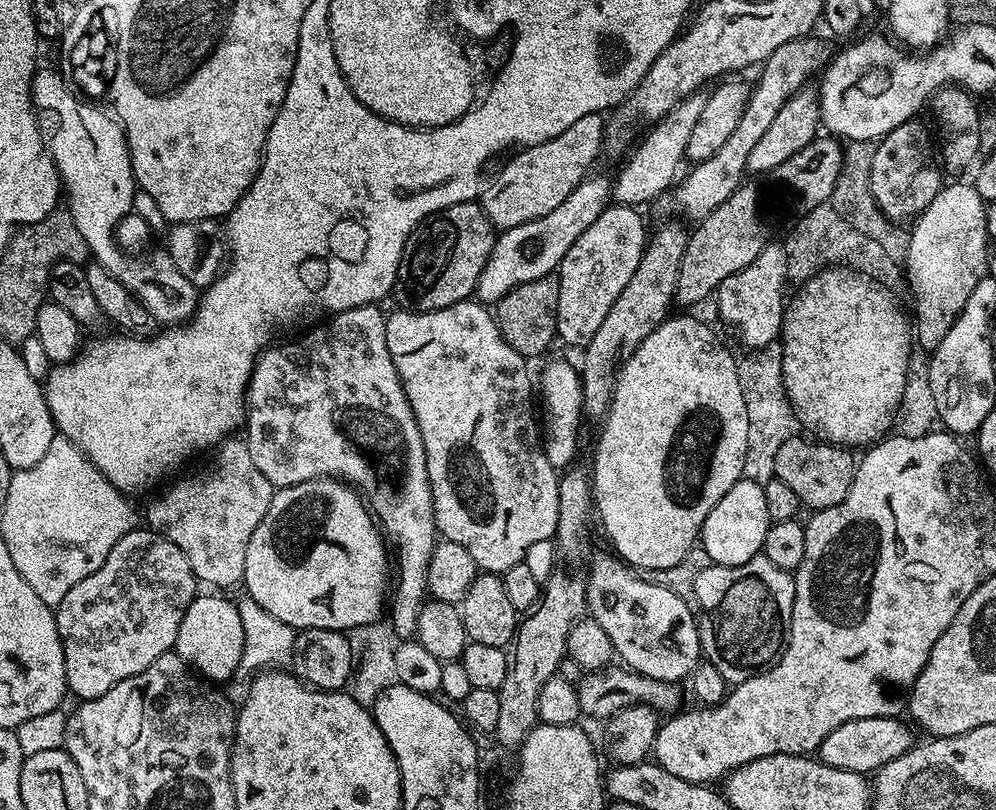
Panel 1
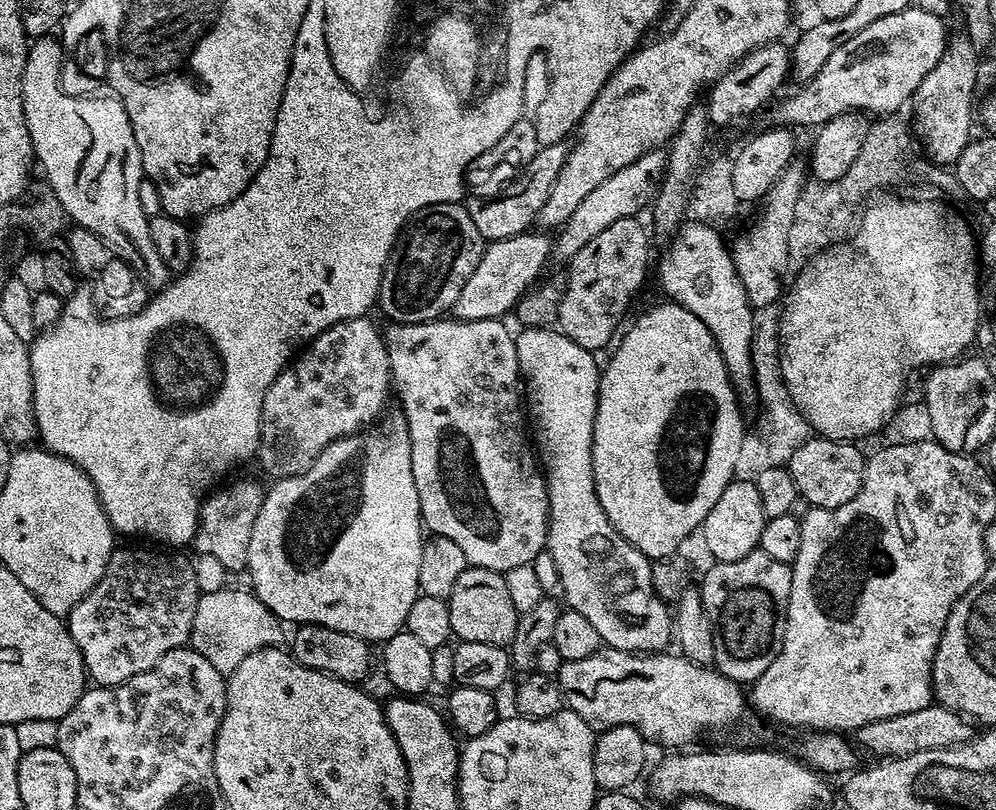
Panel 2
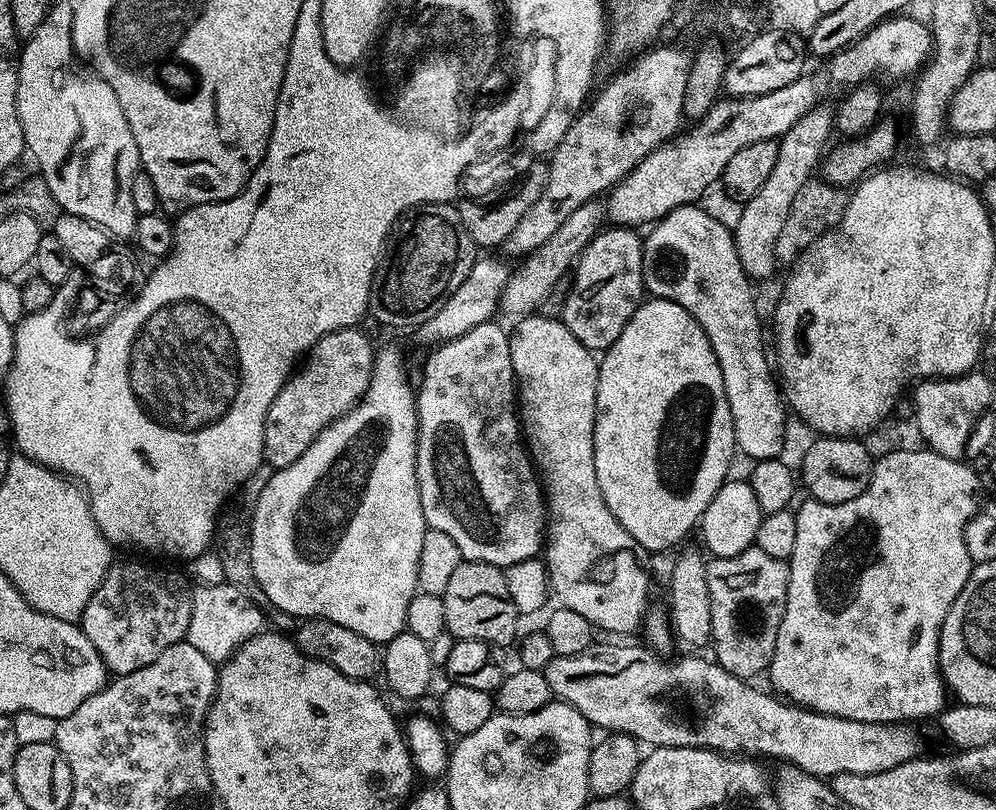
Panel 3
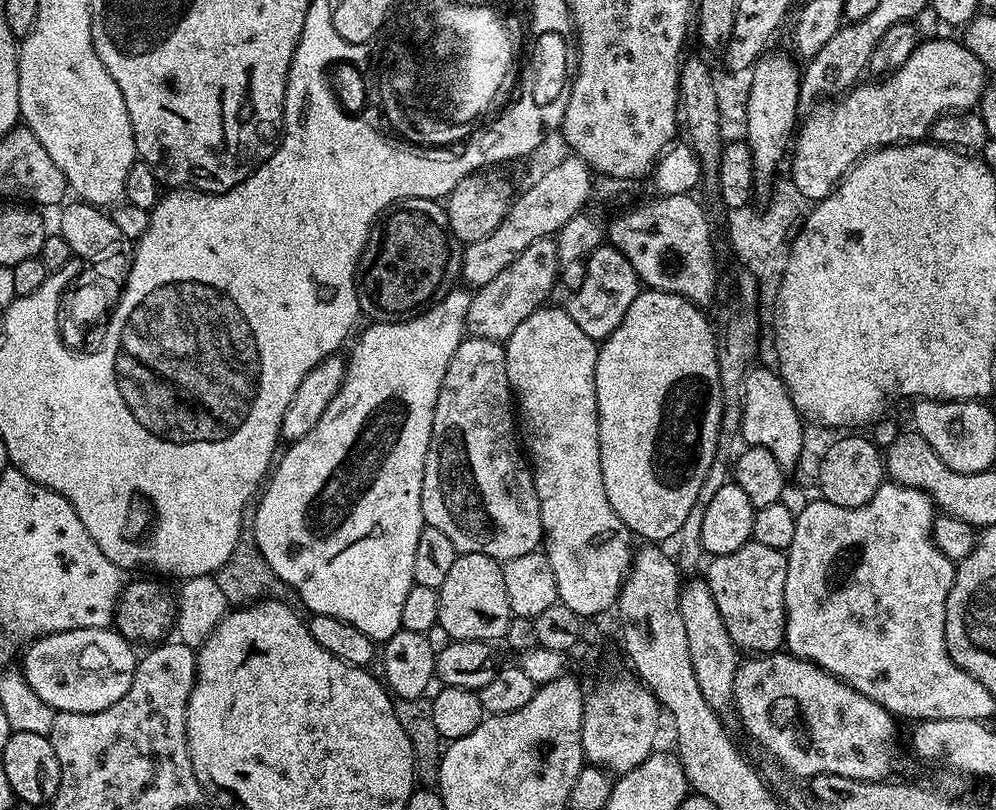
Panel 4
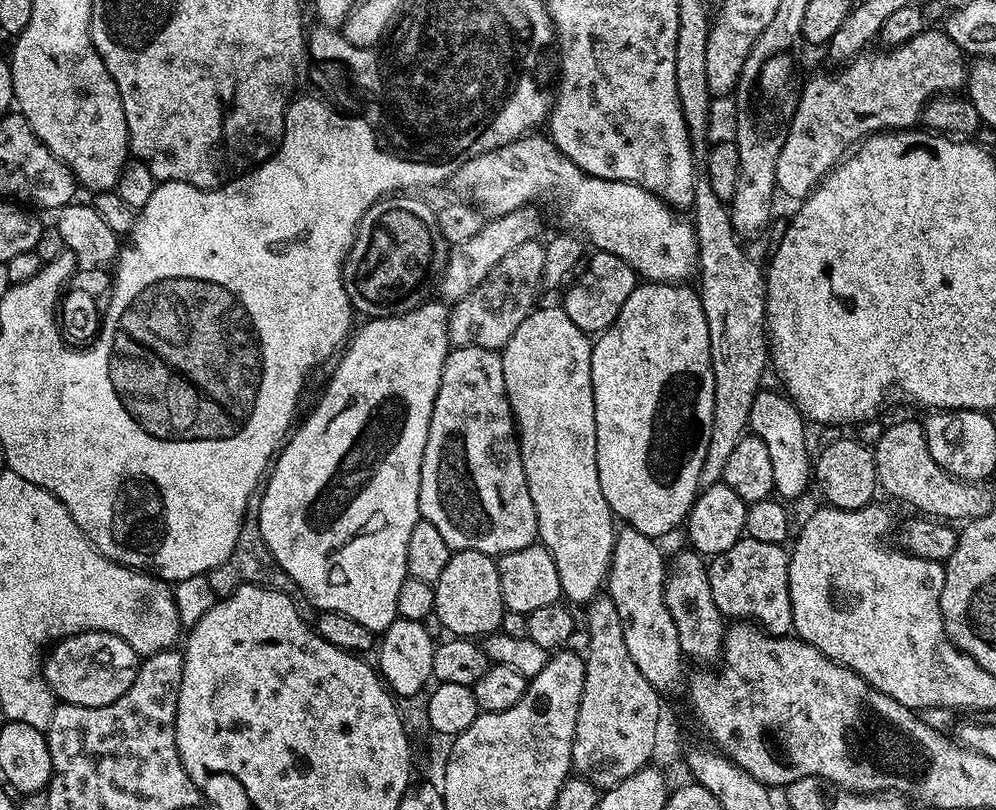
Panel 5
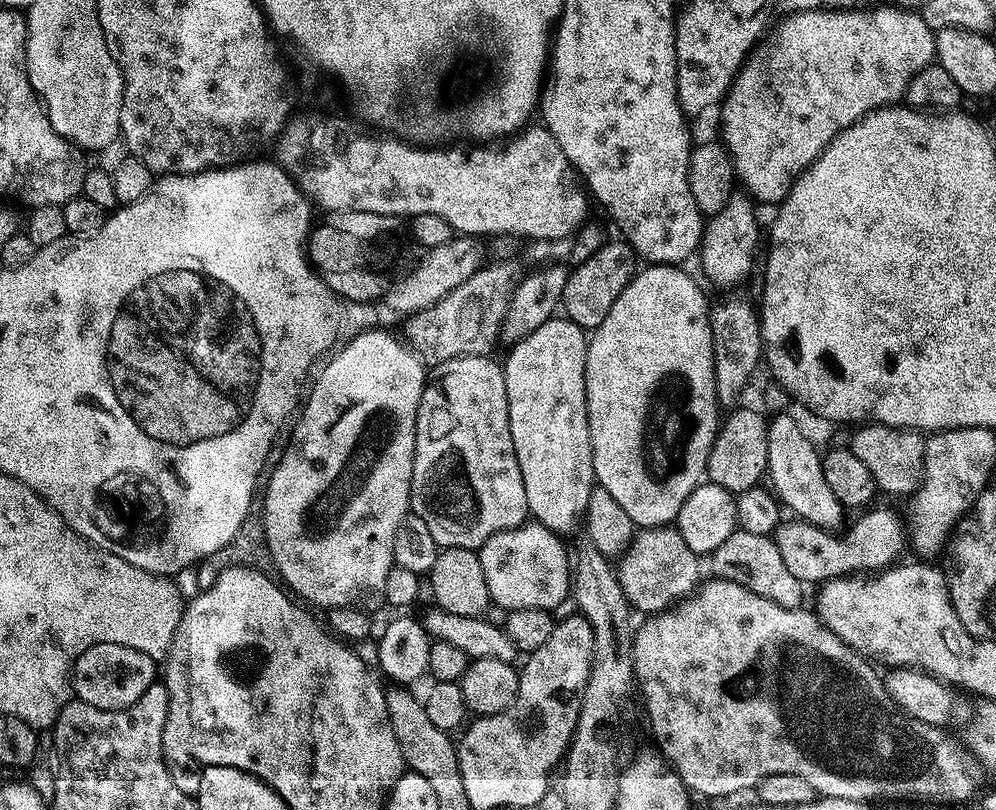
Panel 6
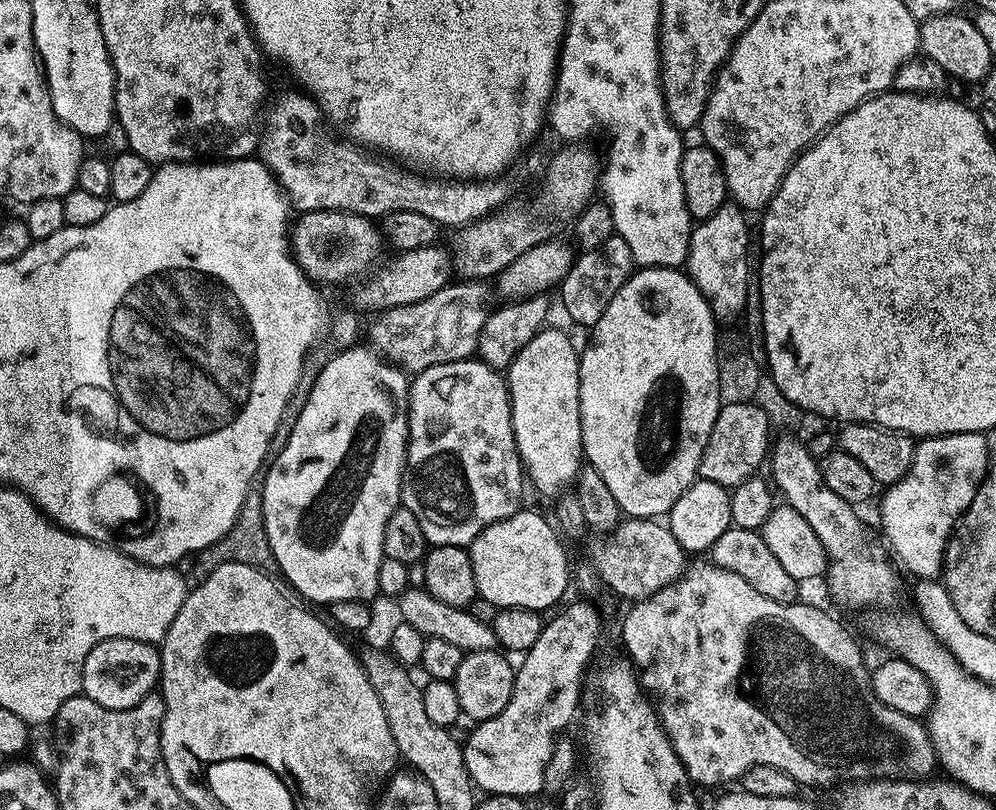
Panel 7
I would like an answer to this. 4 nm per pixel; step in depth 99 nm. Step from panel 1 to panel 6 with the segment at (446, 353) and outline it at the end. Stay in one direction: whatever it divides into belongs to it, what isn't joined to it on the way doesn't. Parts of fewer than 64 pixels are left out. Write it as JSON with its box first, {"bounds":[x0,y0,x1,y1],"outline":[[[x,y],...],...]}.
{"bounds":[410,356,529,550],"outline":[[[455,356],[435,365],[424,381],[422,398],[418,402],[418,418],[416,419],[416,445],[414,446],[414,470],[410,482],[411,515],[422,518],[430,529],[434,542],[441,548],[471,548],[479,550],[491,536],[499,536],[501,532],[511,532],[529,519],[528,503],[526,502],[526,486],[522,486],[522,470],[518,470],[518,458],[514,454],[514,438],[510,434],[510,414],[506,398],[506,382],[504,369],[499,363],[487,356]]]}

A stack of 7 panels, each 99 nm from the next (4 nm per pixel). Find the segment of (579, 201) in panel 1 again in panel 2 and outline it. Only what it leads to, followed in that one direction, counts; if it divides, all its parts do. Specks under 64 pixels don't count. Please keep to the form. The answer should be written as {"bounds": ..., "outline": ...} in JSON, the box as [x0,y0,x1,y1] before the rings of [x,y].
{"bounds":[454,230,554,320],"outline":[[[529,230],[514,238],[493,240],[487,245],[462,294],[458,294],[454,309],[458,320],[499,320],[515,309],[521,296],[541,277],[544,263],[553,255],[554,240],[540,230]]]}

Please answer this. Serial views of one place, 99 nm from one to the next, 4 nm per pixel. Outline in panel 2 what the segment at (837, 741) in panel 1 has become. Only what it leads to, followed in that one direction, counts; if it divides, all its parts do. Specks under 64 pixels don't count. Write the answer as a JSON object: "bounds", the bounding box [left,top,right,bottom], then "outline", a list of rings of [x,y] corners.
{"bounds":[854,702,974,758],"outline":[[[933,702],[922,710],[910,710],[910,714],[898,714],[894,718],[882,718],[878,722],[864,724],[855,729],[854,737],[861,753],[869,752],[876,756],[872,758],[895,758],[918,754],[922,750],[953,748],[964,744],[974,736],[972,724],[973,721],[961,715],[956,708],[945,708]]]}

